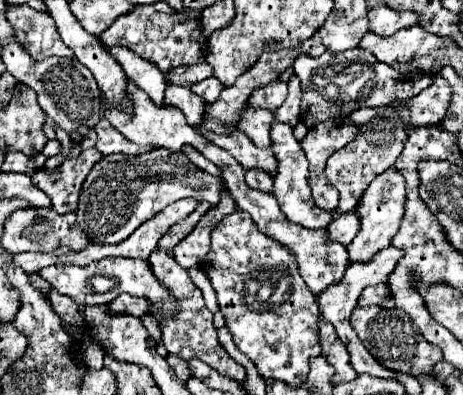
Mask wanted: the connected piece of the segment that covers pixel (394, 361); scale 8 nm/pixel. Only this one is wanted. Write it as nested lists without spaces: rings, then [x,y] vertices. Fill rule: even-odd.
[[[358,306],[352,312],[350,324],[358,332],[358,338],[362,340],[366,350],[390,370],[420,376],[430,372],[434,368],[434,362],[442,360],[442,350],[438,350],[438,346],[426,342],[422,336],[412,336],[412,328],[406,328],[404,322],[396,322],[396,310],[386,310],[380,306],[370,306],[370,308]]]

